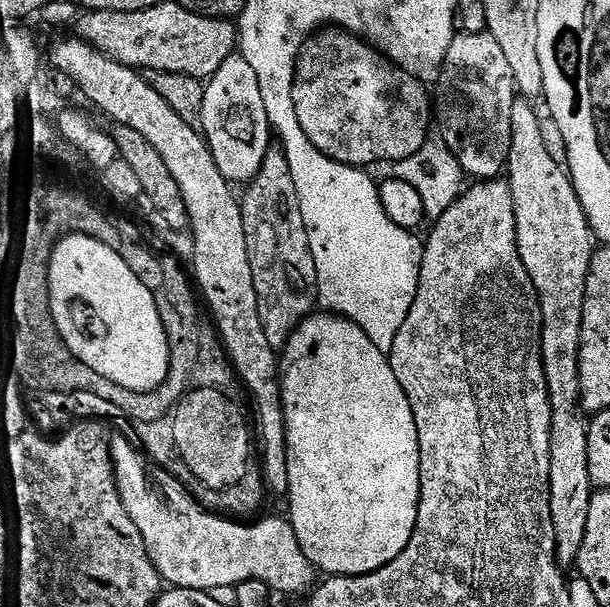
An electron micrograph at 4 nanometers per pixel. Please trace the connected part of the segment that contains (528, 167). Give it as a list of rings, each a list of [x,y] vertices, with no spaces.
[[[517,100],[514,111],[512,112],[512,150],[508,156],[508,164],[506,166],[506,177],[512,187],[514,195],[514,203],[516,207],[516,230],[518,231],[518,243],[520,254],[522,255],[522,263],[526,267],[526,271],[530,275],[530,279],[534,283],[534,287],[540,296],[540,306],[544,312],[544,339],[540,344],[540,350],[544,352],[544,374],[548,383],[548,394],[551,395],[552,403],[552,446],[550,447],[550,515],[554,515],[554,535],[556,536],[556,557],[560,560],[561,569],[571,570],[572,565],[575,566],[580,560],[580,552],[582,551],[582,543],[586,539],[586,523],[590,520],[590,503],[594,486],[590,479],[590,443],[588,442],[588,422],[580,404],[580,328],[582,327],[582,315],[584,314],[584,300],[586,299],[586,279],[590,271],[590,263],[594,252],[594,230],[592,224],[588,222],[588,216],[584,210],[584,205],[580,201],[580,196],[576,190],[576,184],[572,182],[571,172],[566,168],[565,162],[555,157],[557,154],[549,145],[545,126],[541,123],[540,117],[536,114],[536,109],[531,100]]]

